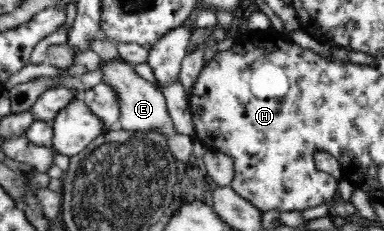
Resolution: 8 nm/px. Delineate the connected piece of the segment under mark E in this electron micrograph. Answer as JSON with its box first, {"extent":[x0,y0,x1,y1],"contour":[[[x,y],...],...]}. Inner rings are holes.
{"extent":[98,57,193,162],"contour":[[[121,57],[109,61],[101,59],[101,65],[98,70],[104,73],[102,82],[114,87],[120,99],[119,127],[132,132],[150,132],[155,130],[165,134],[168,148],[172,156],[180,162],[188,162],[188,158],[193,156],[193,139],[190,135],[180,134],[174,129],[174,124],[167,111],[167,102],[165,96],[158,90],[150,78],[144,79],[136,72],[134,65],[124,61]]]}

